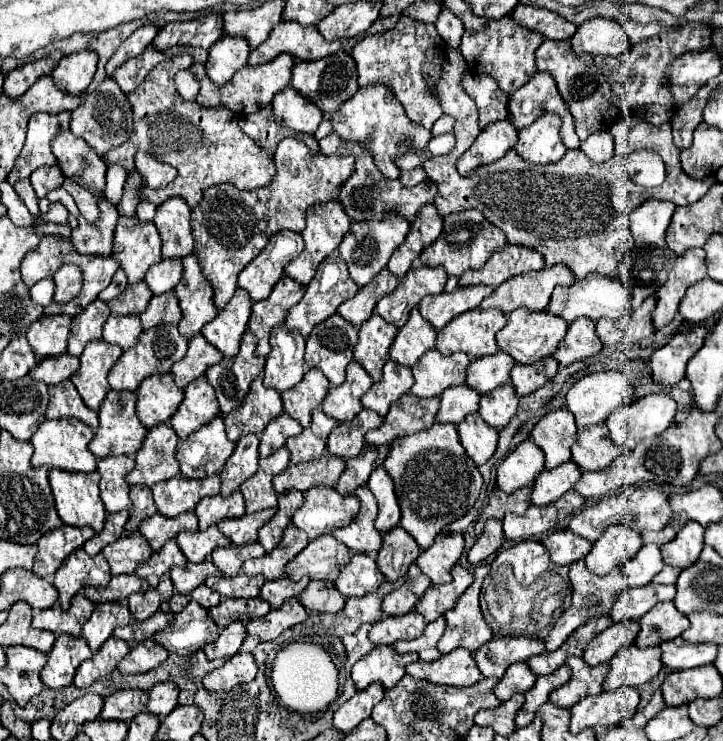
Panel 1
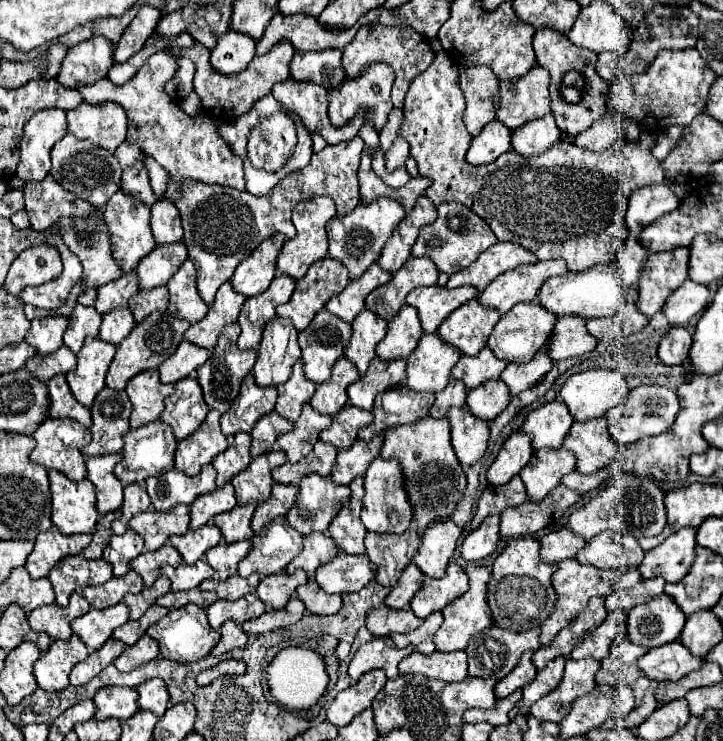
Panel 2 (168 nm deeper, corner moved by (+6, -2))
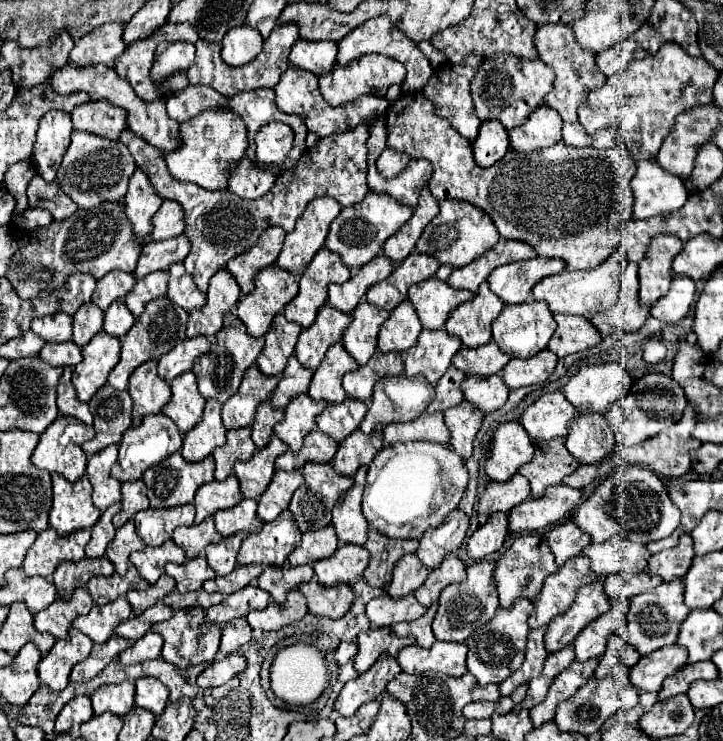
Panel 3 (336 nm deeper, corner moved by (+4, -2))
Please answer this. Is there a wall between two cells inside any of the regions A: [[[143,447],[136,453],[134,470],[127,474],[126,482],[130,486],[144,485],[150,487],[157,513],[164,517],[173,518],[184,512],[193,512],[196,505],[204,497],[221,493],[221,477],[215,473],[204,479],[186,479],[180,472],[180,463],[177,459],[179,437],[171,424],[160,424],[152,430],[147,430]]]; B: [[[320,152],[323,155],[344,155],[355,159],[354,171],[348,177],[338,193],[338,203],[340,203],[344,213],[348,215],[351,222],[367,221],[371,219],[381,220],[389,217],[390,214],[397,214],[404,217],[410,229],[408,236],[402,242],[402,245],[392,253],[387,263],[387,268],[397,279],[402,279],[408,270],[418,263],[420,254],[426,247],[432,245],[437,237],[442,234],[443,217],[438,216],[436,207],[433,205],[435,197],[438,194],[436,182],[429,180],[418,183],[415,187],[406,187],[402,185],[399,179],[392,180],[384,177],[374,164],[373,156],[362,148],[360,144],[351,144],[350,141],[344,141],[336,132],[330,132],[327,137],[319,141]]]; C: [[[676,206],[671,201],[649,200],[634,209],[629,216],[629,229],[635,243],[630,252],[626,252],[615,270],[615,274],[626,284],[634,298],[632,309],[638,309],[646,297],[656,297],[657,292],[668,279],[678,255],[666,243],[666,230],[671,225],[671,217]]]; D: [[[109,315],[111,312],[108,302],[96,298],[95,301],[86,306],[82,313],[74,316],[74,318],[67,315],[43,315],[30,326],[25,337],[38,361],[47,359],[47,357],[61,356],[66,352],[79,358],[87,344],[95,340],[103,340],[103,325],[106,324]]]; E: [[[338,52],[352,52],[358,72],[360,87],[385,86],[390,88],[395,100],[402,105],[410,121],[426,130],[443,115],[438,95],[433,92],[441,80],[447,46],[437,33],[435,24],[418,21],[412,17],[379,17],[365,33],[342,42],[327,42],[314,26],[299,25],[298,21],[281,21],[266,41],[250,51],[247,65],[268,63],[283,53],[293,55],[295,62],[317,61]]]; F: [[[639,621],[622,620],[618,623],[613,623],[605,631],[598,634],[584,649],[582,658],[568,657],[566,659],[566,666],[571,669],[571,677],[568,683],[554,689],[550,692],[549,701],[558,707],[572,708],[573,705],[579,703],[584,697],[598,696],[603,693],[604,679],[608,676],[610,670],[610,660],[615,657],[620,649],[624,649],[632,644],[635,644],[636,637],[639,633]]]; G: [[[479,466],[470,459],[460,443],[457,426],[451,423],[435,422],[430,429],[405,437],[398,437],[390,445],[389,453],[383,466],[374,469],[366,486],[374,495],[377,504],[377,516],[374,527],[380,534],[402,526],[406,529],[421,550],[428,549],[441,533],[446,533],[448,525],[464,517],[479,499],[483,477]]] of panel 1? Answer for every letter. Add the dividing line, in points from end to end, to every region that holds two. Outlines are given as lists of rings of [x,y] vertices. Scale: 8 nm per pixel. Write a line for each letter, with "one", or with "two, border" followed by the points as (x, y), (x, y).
A: two, border (180, 474), (161, 480), (150, 487)
B: two, border (432, 204), (425, 204), (417, 212), (417, 216), (411, 225)
C: one
D: two, border (73, 318), (67, 336), (67, 351)
E: two, border (396, 19), (392, 28), (362, 38), (352, 47), (352, 51)
F: two, border (581, 659), (591, 666), (608, 664)
G: two, border (383, 465), (392, 481), (393, 491), (400, 510), (399, 525)

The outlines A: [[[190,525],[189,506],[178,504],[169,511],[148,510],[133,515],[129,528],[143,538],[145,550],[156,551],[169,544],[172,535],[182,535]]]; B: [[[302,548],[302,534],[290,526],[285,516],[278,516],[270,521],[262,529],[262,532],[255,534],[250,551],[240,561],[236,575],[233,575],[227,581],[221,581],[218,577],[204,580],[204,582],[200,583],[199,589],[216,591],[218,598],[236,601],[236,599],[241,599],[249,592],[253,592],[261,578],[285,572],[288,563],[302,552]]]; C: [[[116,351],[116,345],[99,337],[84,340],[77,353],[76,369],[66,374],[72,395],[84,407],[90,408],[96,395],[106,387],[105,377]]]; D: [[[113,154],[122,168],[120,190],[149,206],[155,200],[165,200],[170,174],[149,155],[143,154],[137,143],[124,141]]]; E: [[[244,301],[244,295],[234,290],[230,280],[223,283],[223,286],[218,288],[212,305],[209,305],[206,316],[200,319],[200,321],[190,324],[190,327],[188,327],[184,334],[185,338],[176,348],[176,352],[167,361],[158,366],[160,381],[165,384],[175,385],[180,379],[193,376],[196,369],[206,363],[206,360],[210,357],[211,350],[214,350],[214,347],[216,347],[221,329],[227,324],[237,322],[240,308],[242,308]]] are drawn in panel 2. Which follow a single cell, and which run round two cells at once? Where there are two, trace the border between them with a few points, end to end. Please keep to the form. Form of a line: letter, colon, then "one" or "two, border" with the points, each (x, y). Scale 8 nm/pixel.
A: one
B: two, border (237, 574), (248, 576), (256, 572), (261, 577)
C: one
D: two, border (144, 154), (143, 163), (148, 174), (149, 185), (156, 195), (164, 194)
E: two, border (184, 338), (197, 344), (210, 350)

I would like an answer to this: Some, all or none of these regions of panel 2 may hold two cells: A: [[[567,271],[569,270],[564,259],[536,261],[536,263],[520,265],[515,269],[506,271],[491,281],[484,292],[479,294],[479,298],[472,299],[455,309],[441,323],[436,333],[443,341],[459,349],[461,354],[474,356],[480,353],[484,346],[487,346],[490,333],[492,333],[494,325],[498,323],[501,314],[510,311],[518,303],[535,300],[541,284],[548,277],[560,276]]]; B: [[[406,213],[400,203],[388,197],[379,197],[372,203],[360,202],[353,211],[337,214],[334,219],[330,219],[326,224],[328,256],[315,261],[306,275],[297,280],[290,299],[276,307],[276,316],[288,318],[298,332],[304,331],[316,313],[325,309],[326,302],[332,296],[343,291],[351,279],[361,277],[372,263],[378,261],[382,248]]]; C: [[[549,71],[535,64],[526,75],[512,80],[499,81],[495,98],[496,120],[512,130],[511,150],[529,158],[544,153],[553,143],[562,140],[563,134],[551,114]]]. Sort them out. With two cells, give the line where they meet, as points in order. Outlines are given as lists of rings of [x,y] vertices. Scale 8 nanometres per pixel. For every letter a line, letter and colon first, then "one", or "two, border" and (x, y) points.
A: two, border (479, 298), (484, 305), (493, 306), (500, 314)
B: two, border (328, 256), (339, 260), (346, 267), (351, 278)
C: two, border (550, 113), (548, 112), (544, 116), (528, 120), (512, 130)

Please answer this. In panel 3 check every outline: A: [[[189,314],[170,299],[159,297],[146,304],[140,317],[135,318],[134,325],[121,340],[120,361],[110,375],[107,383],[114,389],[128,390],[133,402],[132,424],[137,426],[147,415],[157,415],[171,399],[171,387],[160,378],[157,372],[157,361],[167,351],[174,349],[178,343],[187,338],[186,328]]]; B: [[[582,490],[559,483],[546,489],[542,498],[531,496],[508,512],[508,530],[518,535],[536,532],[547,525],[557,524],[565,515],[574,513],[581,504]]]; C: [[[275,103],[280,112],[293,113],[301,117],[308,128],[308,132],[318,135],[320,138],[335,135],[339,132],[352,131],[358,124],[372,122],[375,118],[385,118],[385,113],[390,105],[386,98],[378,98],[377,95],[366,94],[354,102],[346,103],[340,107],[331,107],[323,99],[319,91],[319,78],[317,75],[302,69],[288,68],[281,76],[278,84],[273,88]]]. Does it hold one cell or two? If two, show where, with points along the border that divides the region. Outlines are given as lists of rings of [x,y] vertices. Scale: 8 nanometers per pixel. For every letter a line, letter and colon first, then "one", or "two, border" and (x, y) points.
A: two, border (156, 362), (153, 359), (143, 362), (129, 376), (127, 389)
B: one
C: one

